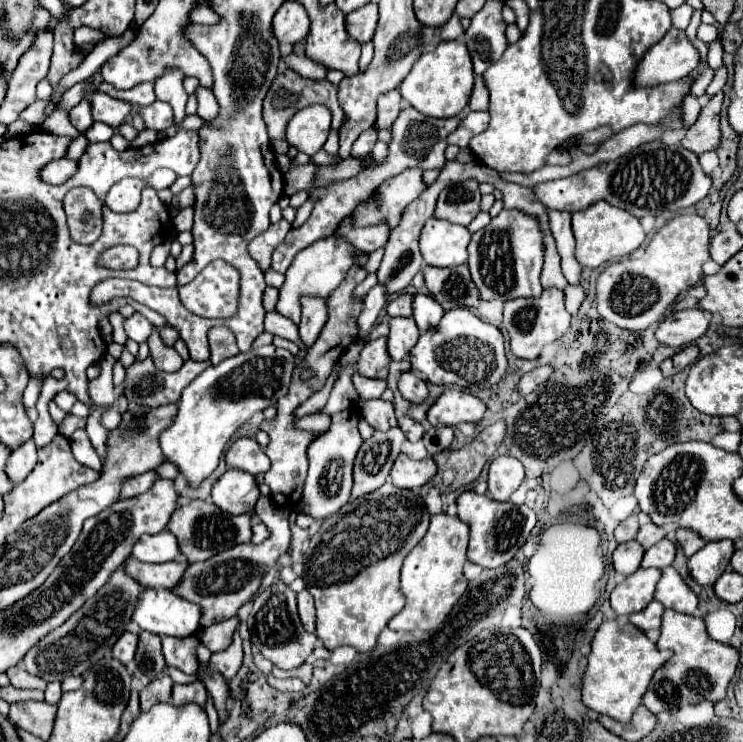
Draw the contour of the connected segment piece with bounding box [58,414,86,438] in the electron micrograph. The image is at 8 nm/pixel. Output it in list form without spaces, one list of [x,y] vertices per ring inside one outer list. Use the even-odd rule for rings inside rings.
[[[68,414],[68,416],[62,420],[62,424],[58,426],[58,430],[60,430],[62,434],[66,434],[66,438],[70,438],[70,434],[72,434],[74,430],[78,430],[78,428],[86,428],[86,418],[78,418],[78,416],[72,416],[72,414]]]

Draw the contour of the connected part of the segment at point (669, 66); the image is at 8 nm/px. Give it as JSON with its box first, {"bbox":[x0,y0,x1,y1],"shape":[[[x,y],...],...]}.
{"bbox":[636,28,698,86],"shape":[[[676,28],[654,44],[636,66],[636,86],[658,86],[692,74],[698,68],[698,50],[688,36]]]}

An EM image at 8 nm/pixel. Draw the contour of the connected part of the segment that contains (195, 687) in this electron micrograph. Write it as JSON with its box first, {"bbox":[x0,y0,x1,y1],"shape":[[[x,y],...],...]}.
{"bbox":[172,682,206,706],"shape":[[[190,682],[190,684],[174,684],[174,690],[172,692],[172,700],[176,704],[182,704],[182,702],[200,702],[200,706],[206,704],[206,688],[202,682]]]}

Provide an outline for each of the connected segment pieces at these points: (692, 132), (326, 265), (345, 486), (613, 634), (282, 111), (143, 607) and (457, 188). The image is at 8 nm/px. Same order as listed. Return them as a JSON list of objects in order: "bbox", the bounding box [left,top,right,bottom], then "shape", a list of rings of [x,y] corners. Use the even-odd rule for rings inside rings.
[{"bbox":[682,92,722,154],"shape":[[[722,92],[710,98],[710,102],[702,108],[698,120],[686,130],[682,146],[694,154],[704,154],[716,150],[720,146],[720,122],[718,114],[722,108]]]},{"bbox":[276,232,360,325],"shape":[[[336,232],[330,238],[322,238],[318,242],[314,242],[314,246],[308,246],[306,250],[298,252],[290,270],[286,272],[286,282],[280,290],[280,300],[276,304],[276,310],[290,318],[294,324],[299,325],[301,320],[300,296],[304,294],[314,294],[314,296],[322,296],[328,298],[332,294],[332,290],[342,282],[342,278],[346,276],[346,272],[354,266],[354,258],[360,254],[360,250],[356,250],[348,240],[344,240],[342,236],[338,236]]]},{"bbox":[302,408,360,520],"shape":[[[346,408],[344,412],[332,414],[332,422],[324,434],[314,438],[314,442],[308,446],[308,476],[304,484],[304,496],[302,496],[302,512],[314,516],[316,520],[324,520],[340,506],[344,506],[350,500],[352,490],[352,462],[356,458],[356,452],[360,448],[360,432],[358,432],[360,412],[356,408]]]},{"bbox":[582,620,670,722],"shape":[[[618,620],[602,622],[592,640],[592,652],[588,654],[588,666],[582,676],[582,702],[590,710],[606,714],[616,722],[630,722],[634,710],[640,706],[650,678],[668,658],[670,652],[660,652],[656,644],[650,642],[634,624]]]},{"bbox":[264,70,342,140],"shape":[[[284,70],[284,72],[278,72],[278,76],[274,78],[274,82],[270,84],[270,90],[266,94],[266,100],[264,100],[264,122],[268,126],[268,136],[270,140],[276,140],[276,138],[284,138],[284,132],[286,132],[286,124],[288,120],[302,108],[310,106],[310,104],[326,104],[332,112],[332,128],[340,128],[342,124],[342,112],[340,112],[340,104],[338,104],[338,98],[336,98],[336,86],[322,80],[322,82],[316,82],[316,80],[304,80],[302,76],[298,74],[292,74],[292,70]]]},{"bbox":[132,590,202,638],"shape":[[[146,590],[132,620],[152,634],[184,638],[202,628],[200,618],[202,614],[198,604],[178,598],[170,590]]]},{"bbox":[434,180,482,226],"shape":[[[464,180],[460,184],[454,184],[442,190],[434,216],[454,224],[468,226],[480,212],[480,200],[482,200],[482,194],[480,194],[478,182]]]}]

